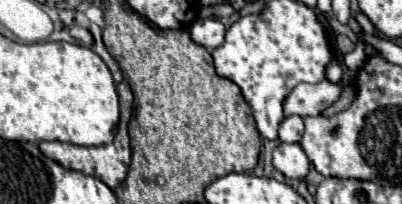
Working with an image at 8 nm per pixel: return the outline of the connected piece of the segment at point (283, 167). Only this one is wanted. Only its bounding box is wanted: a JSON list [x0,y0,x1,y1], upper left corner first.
[272,142,310,180]

